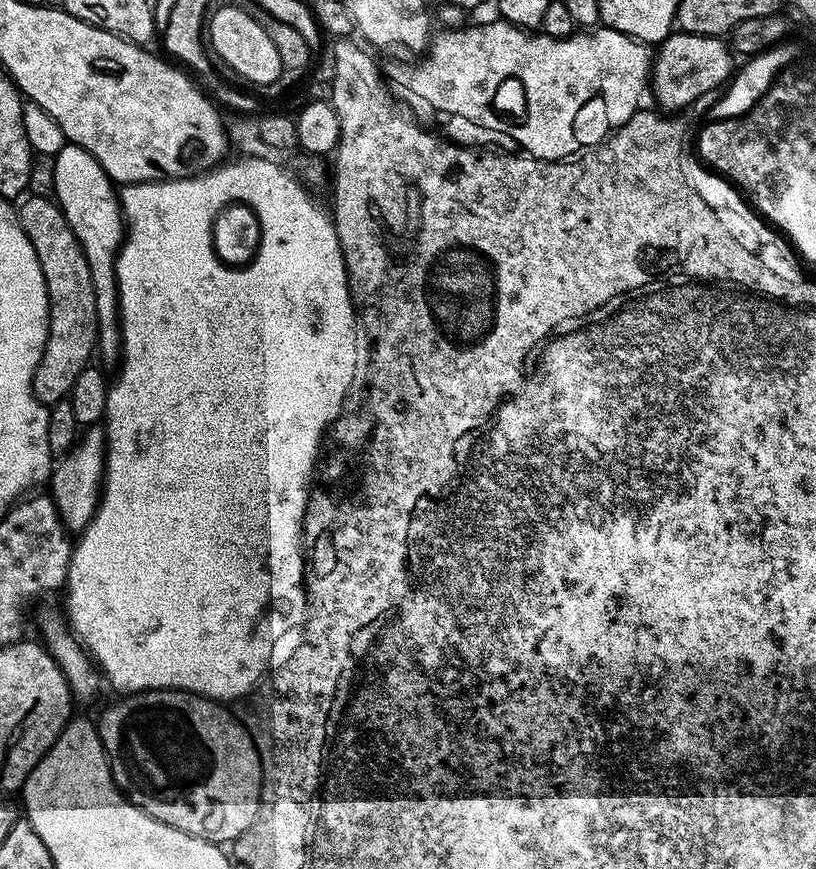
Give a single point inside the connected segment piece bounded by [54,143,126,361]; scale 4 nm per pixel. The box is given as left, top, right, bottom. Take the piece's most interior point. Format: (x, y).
(91, 207)

